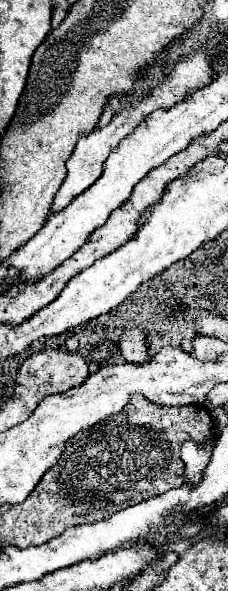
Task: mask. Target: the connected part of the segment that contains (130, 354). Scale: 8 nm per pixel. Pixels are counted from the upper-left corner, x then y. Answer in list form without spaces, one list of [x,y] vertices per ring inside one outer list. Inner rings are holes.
[[[140,327],[124,329],[122,337],[120,337],[120,351],[124,351],[124,353],[118,353],[120,359],[116,359],[116,361],[122,361],[122,355],[124,355],[124,361],[138,361],[138,363],[146,361],[150,355],[148,355],[144,329],[140,329]]]

